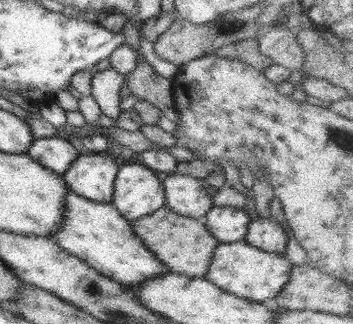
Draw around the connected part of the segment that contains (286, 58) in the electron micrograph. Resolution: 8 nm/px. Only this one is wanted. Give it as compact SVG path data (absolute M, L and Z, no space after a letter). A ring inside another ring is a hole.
M270 27L264 31L259 40L259 51L271 57L274 63L284 66L290 71L301 70L306 64L302 46L286 27Z

